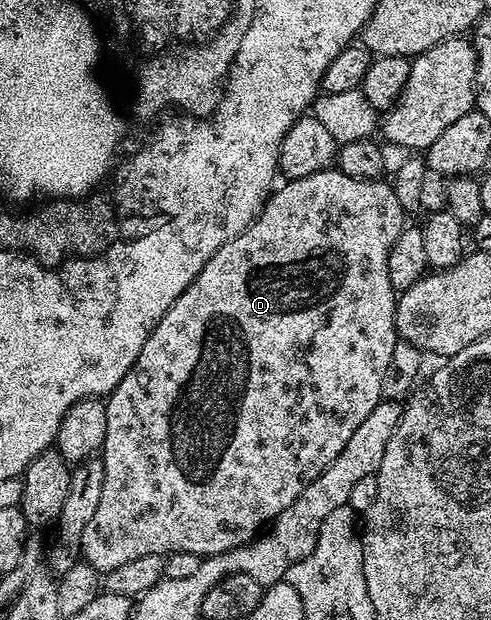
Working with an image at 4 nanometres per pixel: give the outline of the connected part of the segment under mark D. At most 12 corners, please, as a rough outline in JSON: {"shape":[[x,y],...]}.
{"shape":[[283,182],[106,397],[106,574],[254,540],[384,399],[405,213]]}

